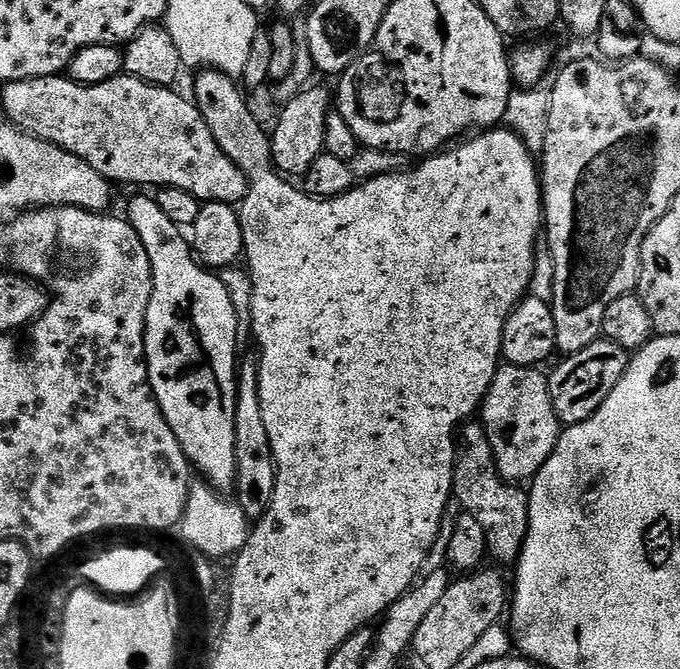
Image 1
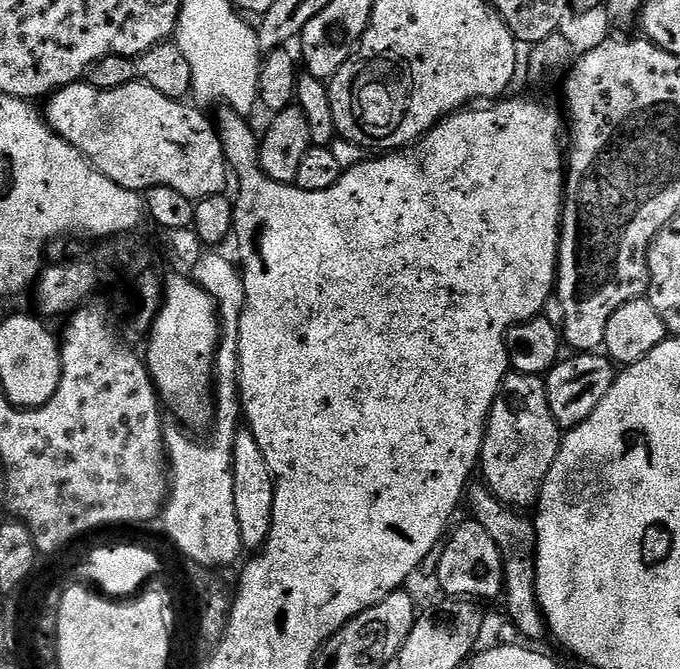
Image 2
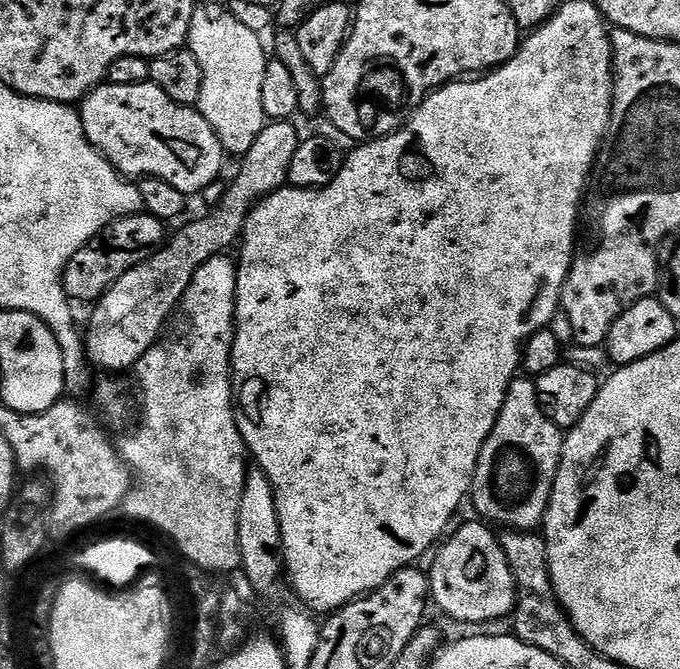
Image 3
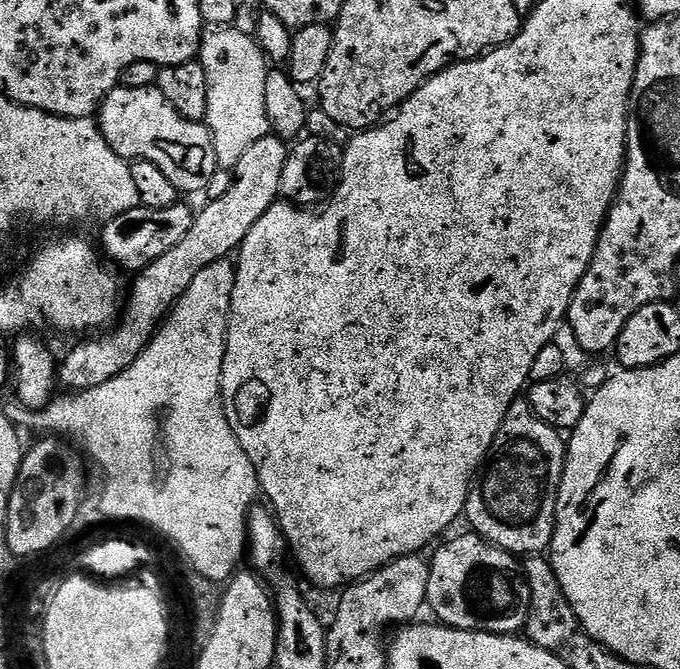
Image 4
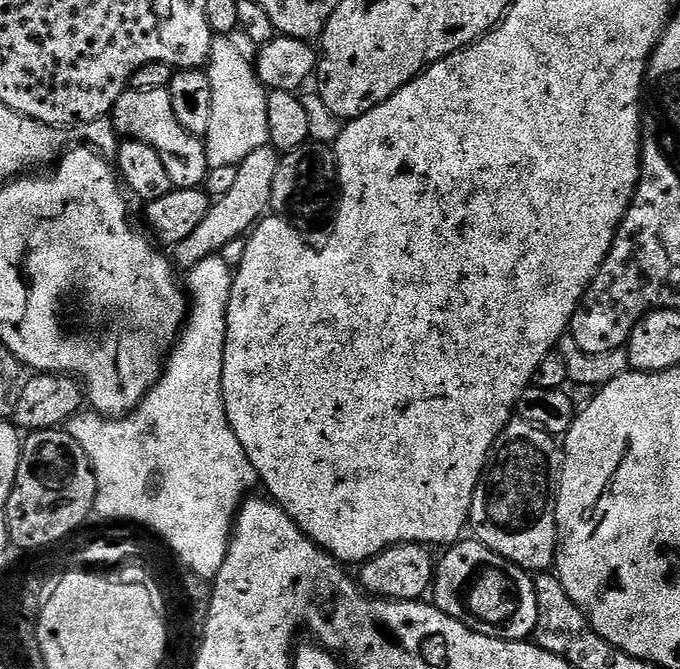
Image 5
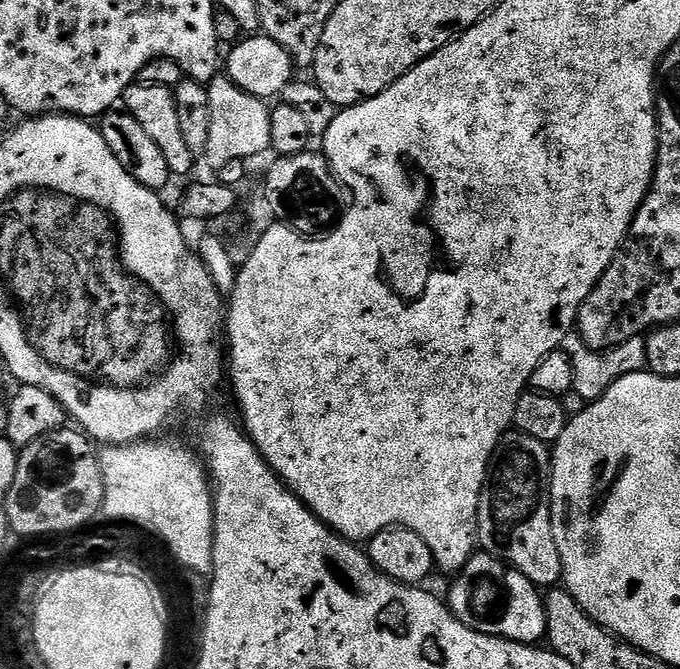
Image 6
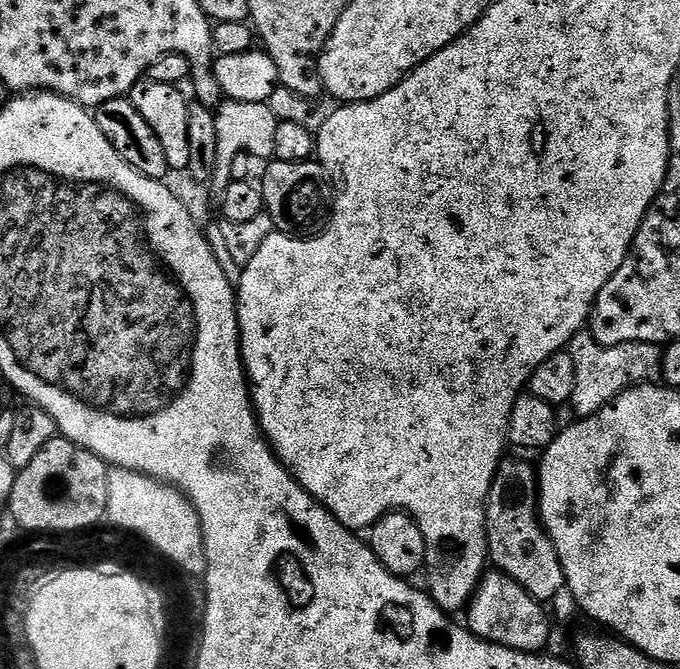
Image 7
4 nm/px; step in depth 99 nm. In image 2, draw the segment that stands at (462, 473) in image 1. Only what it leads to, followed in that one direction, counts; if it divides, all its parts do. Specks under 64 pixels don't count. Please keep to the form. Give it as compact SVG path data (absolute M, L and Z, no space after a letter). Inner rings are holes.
M476 482L467 489L467 503L472 503L471 515L494 538L504 563L504 590L502 601L508 607L507 619L520 632L521 637L528 642L540 640L549 635L548 625L536 597L536 526L528 520L523 511L517 510L511 504L504 504L492 495L492 491L483 483Z

